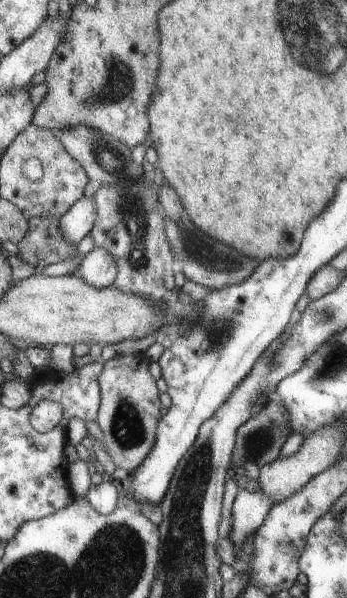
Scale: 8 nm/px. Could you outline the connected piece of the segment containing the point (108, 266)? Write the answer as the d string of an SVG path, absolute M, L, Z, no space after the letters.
M95 246L74 274L99 289L113 286L118 274L116 257L107 248Z

